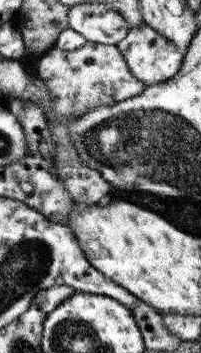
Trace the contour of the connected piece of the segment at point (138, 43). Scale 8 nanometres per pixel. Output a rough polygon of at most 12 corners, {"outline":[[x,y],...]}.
{"outline":[[145,21],[116,43],[146,87],[173,78],[184,52]]}

